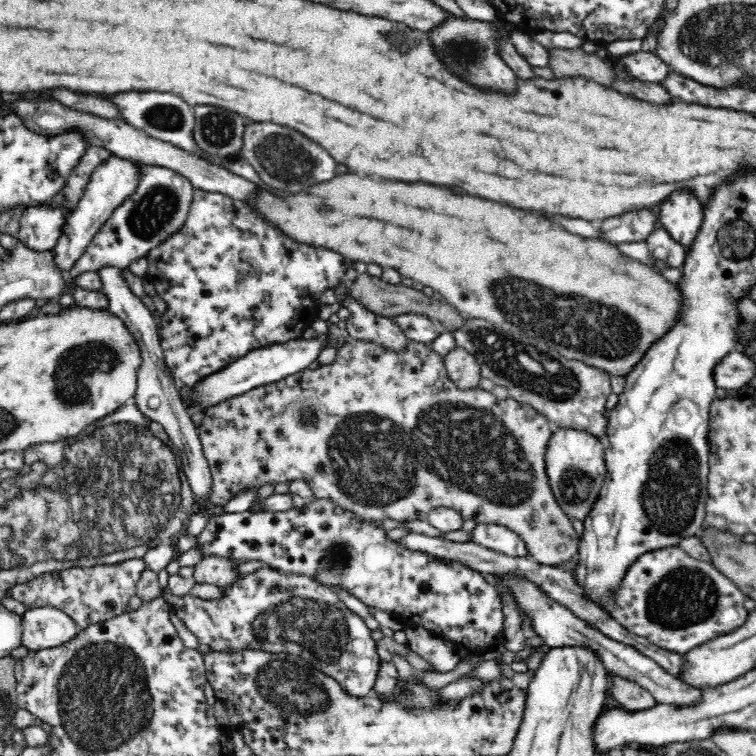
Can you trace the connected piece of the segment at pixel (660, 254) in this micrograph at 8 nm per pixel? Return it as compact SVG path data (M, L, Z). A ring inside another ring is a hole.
M666 228L652 232L646 242L653 259L663 262L665 267L681 269L688 248L672 237Z

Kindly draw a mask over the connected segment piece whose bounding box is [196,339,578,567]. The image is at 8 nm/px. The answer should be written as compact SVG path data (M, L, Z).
M347 339L331 364L320 365L314 370L302 370L290 374L286 379L253 388L232 400L220 403L216 407L207 408L204 419L199 426L198 436L203 446L203 453L207 458L211 471L212 484L204 497L196 500L197 505L208 504L224 505L241 492L254 491L262 488L264 484L289 483L293 480L303 480L312 489L312 498L326 499L336 506L352 513L360 521L380 524L382 520L426 521L430 511L435 508L450 508L460 514L462 520L497 524L515 532L523 540L528 551L528 557L546 566L562 566L570 562L578 552L578 533L574 529L571 517L564 512L553 493L546 465L547 448L553 435L548 424L548 418L540 414L530 405L519 403L508 398L498 400L491 391L484 389L458 388L446 374L443 356L435 353L428 344L410 341L405 353L392 354L380 349L374 343Z

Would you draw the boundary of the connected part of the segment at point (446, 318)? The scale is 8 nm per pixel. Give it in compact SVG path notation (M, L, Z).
M367 272L360 276L352 275L351 279L346 282L346 293L351 299L358 301L367 311L389 319L394 315L404 314L404 312L423 312L430 318L440 321L448 332L454 331L463 322L462 317L449 304L444 305L428 298L419 287L388 284L381 277L372 276Z

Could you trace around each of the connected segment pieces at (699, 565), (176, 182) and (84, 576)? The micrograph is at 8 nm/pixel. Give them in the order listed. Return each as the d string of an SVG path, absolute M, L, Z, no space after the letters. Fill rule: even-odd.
M671 546L642 555L629 568L617 599L609 606L609 612L614 620L624 625L632 634L646 637L660 648L688 654L709 640L742 626L748 615L744 609L744 598L744 593L737 584L722 575L710 561L698 560L677 546Z
M139 165L135 190L93 236L92 242L86 247L86 254L72 270L73 281L83 271L98 271L103 265L127 270L136 260L150 257L153 248L168 240L185 224L194 202L194 193L196 188L182 173L164 166Z
M130 559L113 565L98 565L90 568L86 565L75 566L60 572L37 576L36 579L31 580L29 583L14 587L8 593L12 599L21 602L26 607L26 610L42 607L52 607L61 610L74 621L75 626L81 631L91 624L100 624L130 612L130 598L137 594L137 582L144 568L145 561L143 559Z

